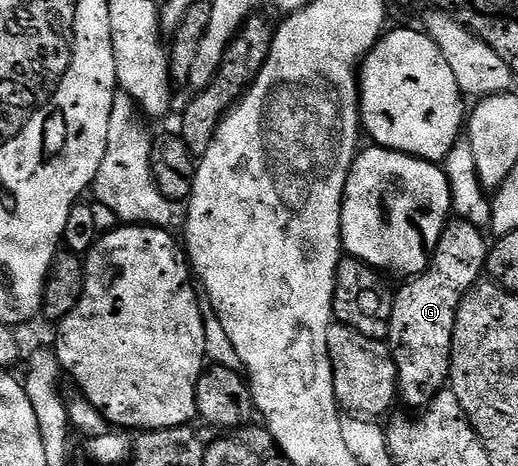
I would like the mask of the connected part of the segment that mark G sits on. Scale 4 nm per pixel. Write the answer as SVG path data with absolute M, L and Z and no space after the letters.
M456 217L444 226L442 237L432 254L432 261L420 275L411 276L408 283L399 292L395 292L386 340L392 348L392 360L396 366L396 385L399 398L404 399L408 407L423 409L434 396L445 390L450 376L448 370L452 364L452 342L454 341L454 321L458 317L458 305L462 297L475 285L481 282L488 262L489 240L484 240L485 232L466 220Z

